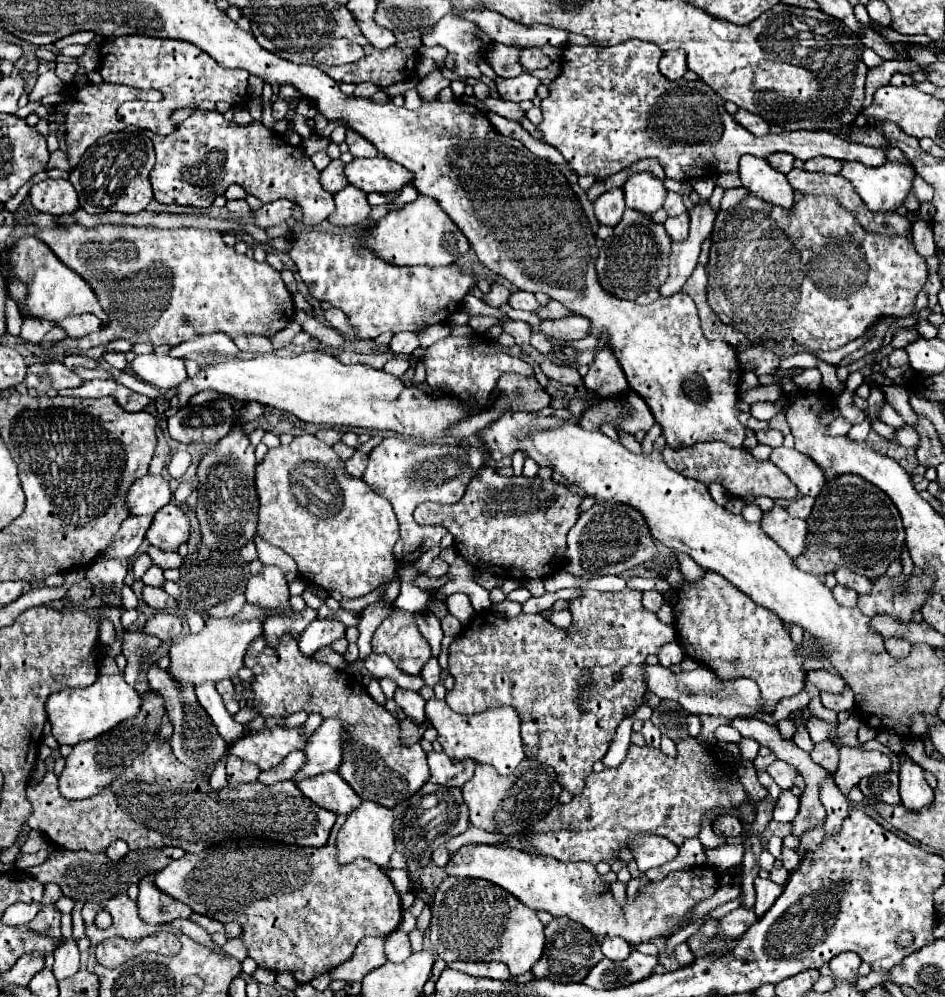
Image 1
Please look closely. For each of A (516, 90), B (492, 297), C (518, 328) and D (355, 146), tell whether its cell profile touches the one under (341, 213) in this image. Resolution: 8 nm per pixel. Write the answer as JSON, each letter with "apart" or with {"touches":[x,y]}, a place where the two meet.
{"A":"apart","B":"apart","C":"apart","D":"apart"}

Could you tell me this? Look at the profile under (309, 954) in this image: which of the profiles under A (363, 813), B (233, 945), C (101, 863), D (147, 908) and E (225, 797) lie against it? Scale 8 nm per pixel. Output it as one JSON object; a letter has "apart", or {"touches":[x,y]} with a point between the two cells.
{"A":{"touches":[354,860]},"B":{"touches":[244,946]},"C":{"touches":[170,862]},"D":{"touches":[169,894]},"E":{"touches":[257,837]}}

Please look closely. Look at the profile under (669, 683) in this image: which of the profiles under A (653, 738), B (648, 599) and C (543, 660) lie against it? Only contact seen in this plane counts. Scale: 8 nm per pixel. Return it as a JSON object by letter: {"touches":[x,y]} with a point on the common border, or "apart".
{"A":"apart","B":"apart","C":{"touches":[643,678]}}

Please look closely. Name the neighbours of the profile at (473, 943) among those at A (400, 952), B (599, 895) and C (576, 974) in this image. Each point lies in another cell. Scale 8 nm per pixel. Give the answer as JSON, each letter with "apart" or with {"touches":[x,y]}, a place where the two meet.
{"A":"apart","B":{"touches":[497,886]},"C":{"touches":[543,948]}}

